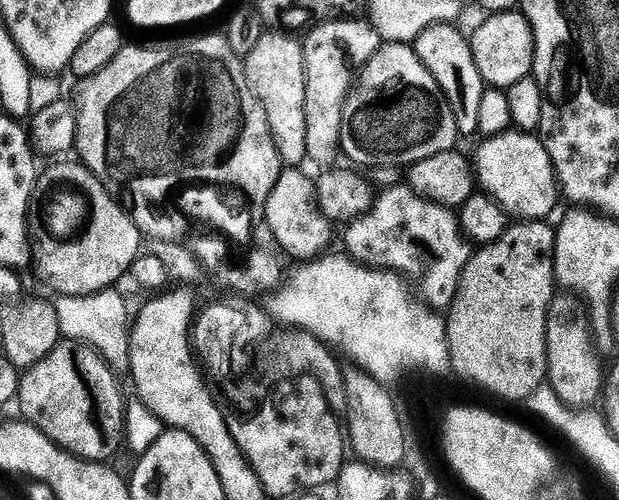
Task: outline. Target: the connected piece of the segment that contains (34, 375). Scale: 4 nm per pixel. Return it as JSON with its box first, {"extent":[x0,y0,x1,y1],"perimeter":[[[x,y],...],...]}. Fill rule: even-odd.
{"extent":[17,341,127,464],"perimeter":[[[64,341],[45,360],[22,371],[17,407],[26,421],[62,450],[76,458],[107,464],[125,444],[127,407],[119,382],[94,346]]]}

